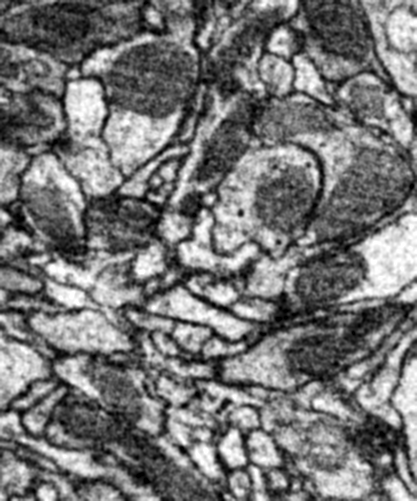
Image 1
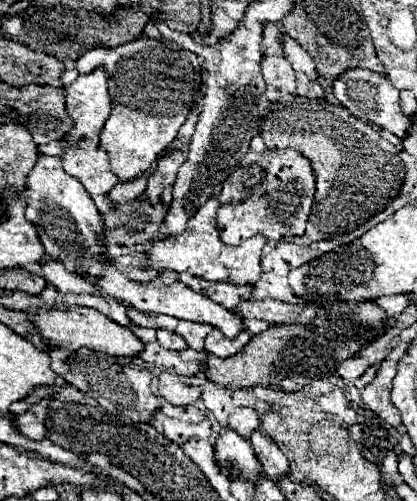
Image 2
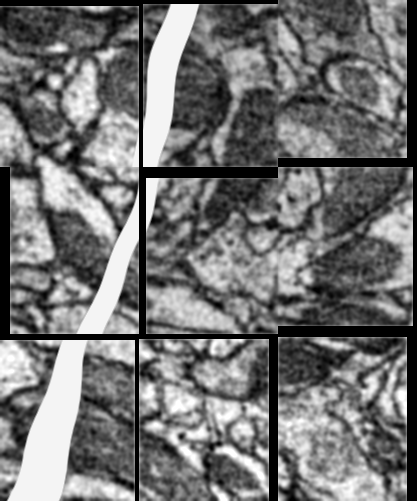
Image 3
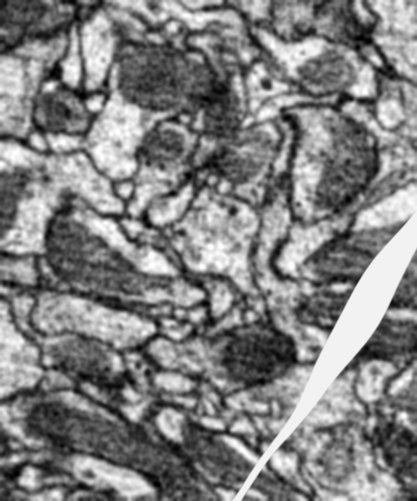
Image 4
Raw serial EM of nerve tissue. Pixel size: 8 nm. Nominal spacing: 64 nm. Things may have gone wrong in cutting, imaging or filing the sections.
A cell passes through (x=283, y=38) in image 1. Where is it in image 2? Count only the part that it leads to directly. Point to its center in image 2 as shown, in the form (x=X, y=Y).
(x=272, y=43)

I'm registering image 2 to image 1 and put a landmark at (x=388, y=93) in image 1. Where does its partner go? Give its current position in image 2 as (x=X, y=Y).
(x=388, y=93)

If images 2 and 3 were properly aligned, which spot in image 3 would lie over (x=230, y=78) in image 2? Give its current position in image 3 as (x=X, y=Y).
(x=243, y=85)

